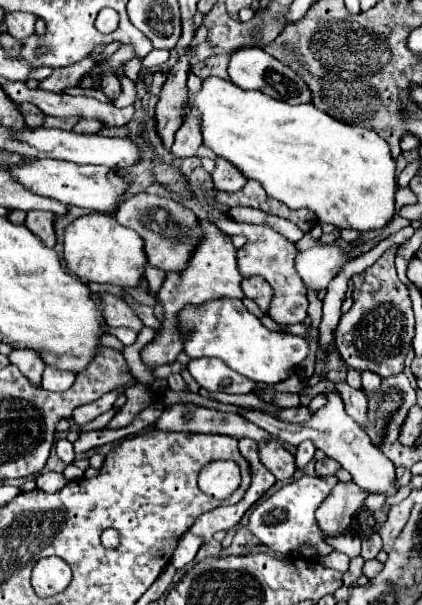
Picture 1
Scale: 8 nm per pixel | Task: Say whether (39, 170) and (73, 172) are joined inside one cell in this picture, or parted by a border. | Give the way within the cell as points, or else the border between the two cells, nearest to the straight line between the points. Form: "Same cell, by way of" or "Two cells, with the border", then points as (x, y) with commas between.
Same cell, by way of (49, 180)

